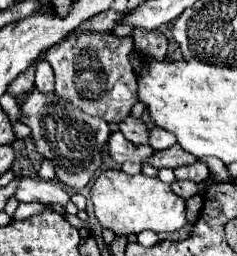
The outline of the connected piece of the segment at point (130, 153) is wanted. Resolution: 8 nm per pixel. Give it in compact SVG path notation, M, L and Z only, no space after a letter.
M114 132L112 136L110 136L110 140L108 140L108 152L110 152L110 156L116 160L116 162L126 162L126 160L130 160L130 162L144 162L144 160L148 160L152 154L154 154L154 150L148 146L148 144L144 144L144 146L136 146L136 144L132 144L132 142L128 142L120 132Z

